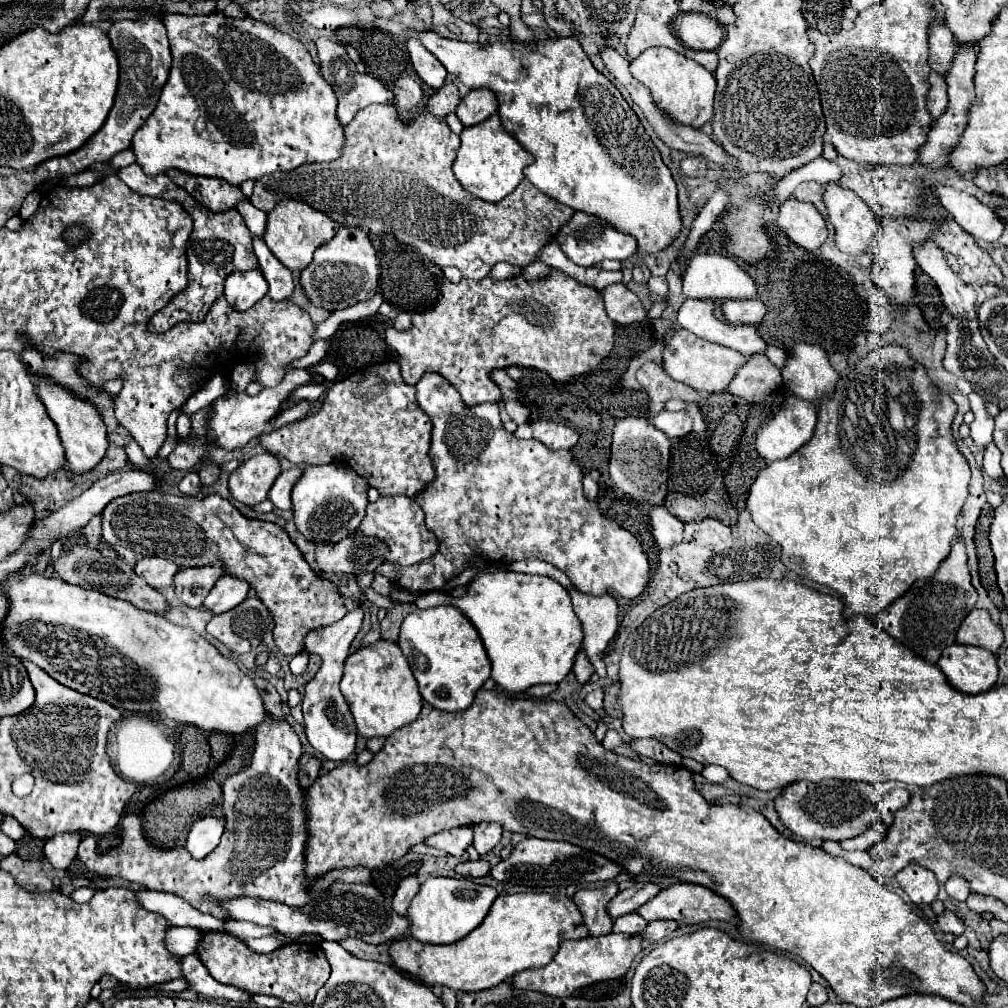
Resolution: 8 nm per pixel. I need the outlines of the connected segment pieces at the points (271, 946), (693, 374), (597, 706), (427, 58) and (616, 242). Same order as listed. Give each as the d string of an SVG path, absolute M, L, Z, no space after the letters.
M265 936L265 938L245 938L243 940L251 950L259 952L259 954L267 954L267 952L273 952L277 950L279 946L283 946L275 936Z
M677 330L673 334L673 338L669 340L667 348L663 350L663 368L665 372L685 384L691 386L697 392L707 392L707 394L715 394L715 392L725 392L735 376L735 372L739 370L739 366L743 366L747 362L747 356L721 346L721 344L711 344L703 338L697 338L693 332L687 330Z
M597 688L597 690L589 692L589 694L585 696L585 704L587 704L589 708L593 708L595 712L601 712L601 710L603 710L603 690Z
M411 38L407 42L407 48L409 48L411 64L413 64L415 72L419 74L419 78L437 90L445 82L445 76L447 76L447 70L443 68L443 64L415 38Z
M575 212L573 218L559 230L559 236L555 236L557 242L561 244L561 250L565 256L579 266L595 266L601 260L627 260L637 252L637 240L629 234L623 234L615 230L609 222L597 216L587 216L583 212Z

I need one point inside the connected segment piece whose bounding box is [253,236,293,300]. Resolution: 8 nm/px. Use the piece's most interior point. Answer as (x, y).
(279, 278)

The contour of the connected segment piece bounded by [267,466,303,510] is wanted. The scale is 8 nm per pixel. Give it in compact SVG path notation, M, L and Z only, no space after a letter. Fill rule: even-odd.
M293 466L293 468L289 468L289 470L283 470L283 472L277 476L275 484L271 486L267 500L269 500L275 508L279 508L279 510L291 510L291 488L293 488L295 480L299 480L301 474L303 474L303 470L301 470L299 466Z

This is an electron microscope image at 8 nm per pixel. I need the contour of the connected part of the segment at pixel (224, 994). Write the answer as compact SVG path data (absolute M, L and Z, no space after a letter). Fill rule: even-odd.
M195 954L185 956L181 960L181 968L183 968L183 978L187 978L187 982L189 982L189 988L199 994L205 994L211 998L223 998L229 1002L241 1002L241 1004L251 1002L249 992L239 990L235 986L219 984L217 980L213 980L211 974L207 972L207 968L203 966L203 962L199 960L199 956L195 956Z

